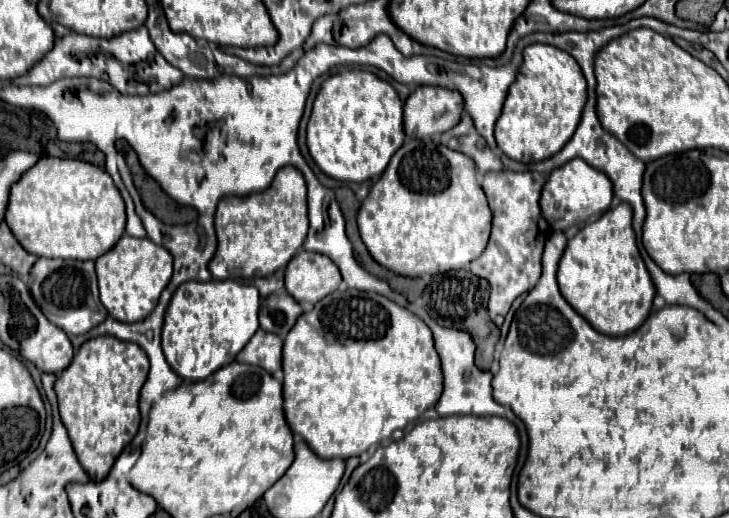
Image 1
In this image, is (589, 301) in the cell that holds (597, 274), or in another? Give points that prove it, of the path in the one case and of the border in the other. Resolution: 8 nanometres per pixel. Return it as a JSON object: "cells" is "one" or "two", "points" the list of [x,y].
{"cells":"one","points":[[592,288]]}

